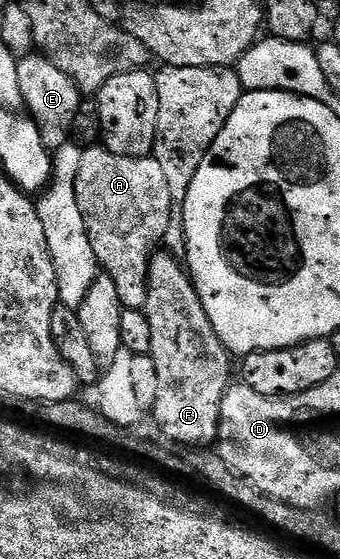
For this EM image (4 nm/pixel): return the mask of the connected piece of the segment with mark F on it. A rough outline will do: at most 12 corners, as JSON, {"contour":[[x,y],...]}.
{"contour":[[151,255],[155,424],[219,439],[233,364],[184,265]]}

